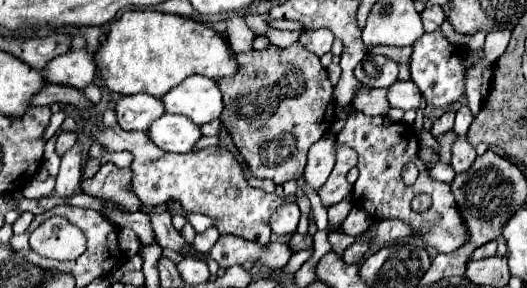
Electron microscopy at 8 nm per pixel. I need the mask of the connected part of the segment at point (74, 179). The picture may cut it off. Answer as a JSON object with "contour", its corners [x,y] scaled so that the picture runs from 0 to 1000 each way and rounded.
{"contour":[[[144,490],[140,510],[118,538],[114,601],[106,615],[106,677],[137,684],[144,649],[152,642],[152,615],[156,615],[156,503],[152,490]]]}

